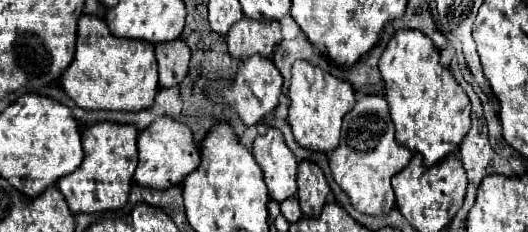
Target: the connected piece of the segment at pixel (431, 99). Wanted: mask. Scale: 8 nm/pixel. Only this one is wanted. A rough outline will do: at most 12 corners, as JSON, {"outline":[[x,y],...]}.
{"outline":[[432,39],[380,57],[396,141],[428,167],[470,129],[470,99]]}

